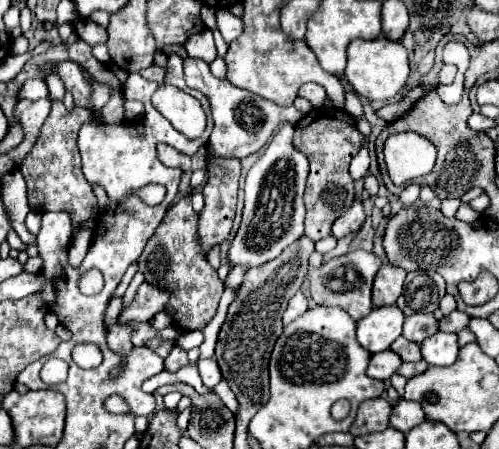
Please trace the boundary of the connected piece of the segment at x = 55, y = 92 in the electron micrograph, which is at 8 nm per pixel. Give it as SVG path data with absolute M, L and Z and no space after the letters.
M51 72L47 74L47 88L49 88L49 98L55 98L55 100L63 100L63 94L65 94L65 86L63 86L63 80Z

